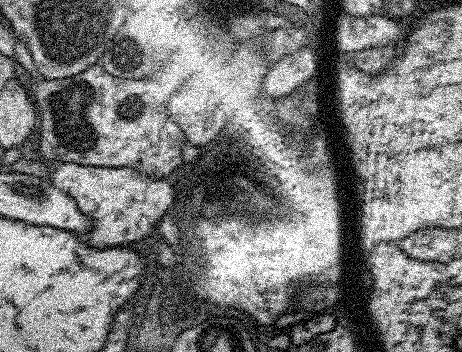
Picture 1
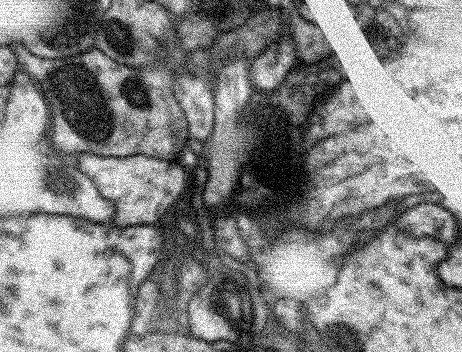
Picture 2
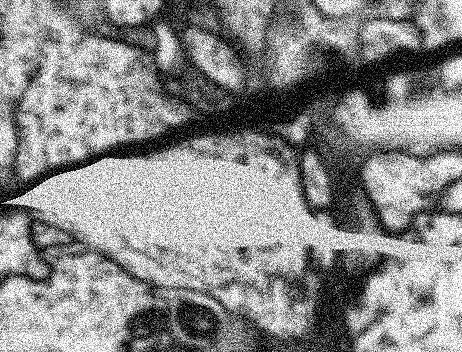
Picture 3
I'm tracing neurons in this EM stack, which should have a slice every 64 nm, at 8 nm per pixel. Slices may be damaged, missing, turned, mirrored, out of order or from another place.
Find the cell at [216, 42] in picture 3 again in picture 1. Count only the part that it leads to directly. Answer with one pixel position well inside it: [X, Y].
[299, 68]

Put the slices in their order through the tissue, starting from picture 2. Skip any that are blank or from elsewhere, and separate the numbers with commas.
2, 1, 3

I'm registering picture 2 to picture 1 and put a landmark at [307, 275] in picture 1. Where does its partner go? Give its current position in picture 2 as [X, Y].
[296, 235]

